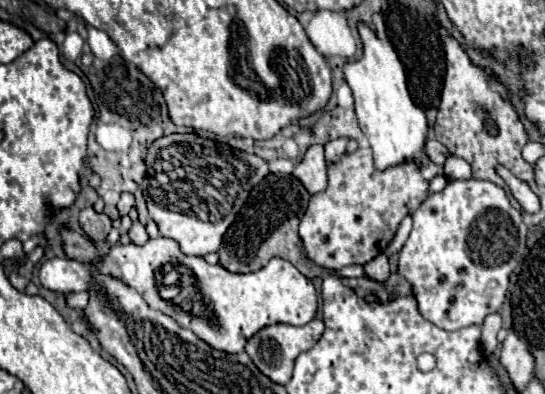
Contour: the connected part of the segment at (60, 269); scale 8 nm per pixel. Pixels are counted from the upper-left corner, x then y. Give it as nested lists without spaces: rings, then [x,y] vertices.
[[[51,258],[39,268],[39,280],[55,292],[83,292],[89,284],[89,272],[75,260]]]

